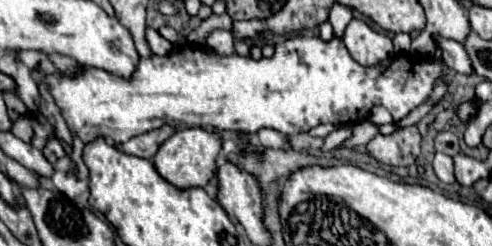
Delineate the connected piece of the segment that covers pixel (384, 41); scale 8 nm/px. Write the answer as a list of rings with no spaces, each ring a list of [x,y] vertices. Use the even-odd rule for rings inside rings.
[[[352,20],[344,32],[344,44],[350,56],[362,66],[376,66],[394,56],[392,40],[386,34],[374,32],[366,22]]]

